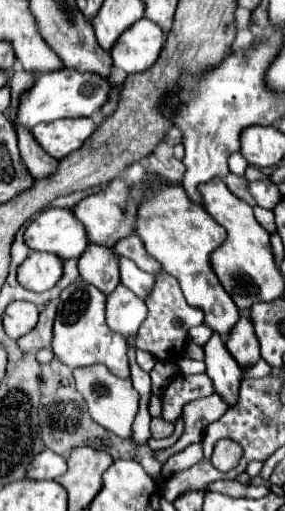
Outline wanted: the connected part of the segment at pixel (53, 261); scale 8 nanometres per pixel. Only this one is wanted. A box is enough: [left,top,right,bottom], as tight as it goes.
[16,253,62,291]

